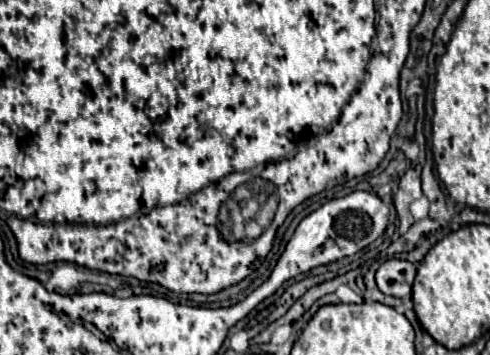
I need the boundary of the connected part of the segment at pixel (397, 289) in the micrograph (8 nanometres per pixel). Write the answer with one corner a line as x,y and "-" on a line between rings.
389,259
377,269
375,281
385,295
411,297
415,273
417,273
417,267
413,263
405,259

